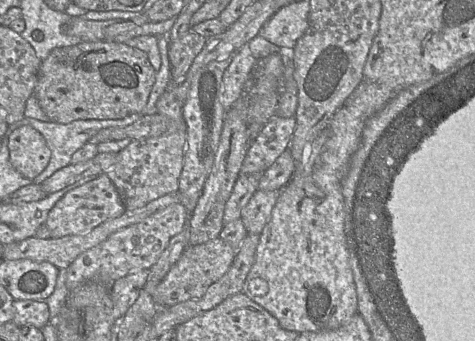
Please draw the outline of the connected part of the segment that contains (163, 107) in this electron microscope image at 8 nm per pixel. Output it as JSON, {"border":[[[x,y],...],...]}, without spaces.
{"border":[[[171,83],[156,103],[156,112],[169,120],[168,134],[147,139],[132,139],[117,154],[113,167],[105,173],[116,187],[126,210],[141,208],[161,196],[178,191],[187,141],[183,105],[184,102],[175,96],[174,85]]]}

